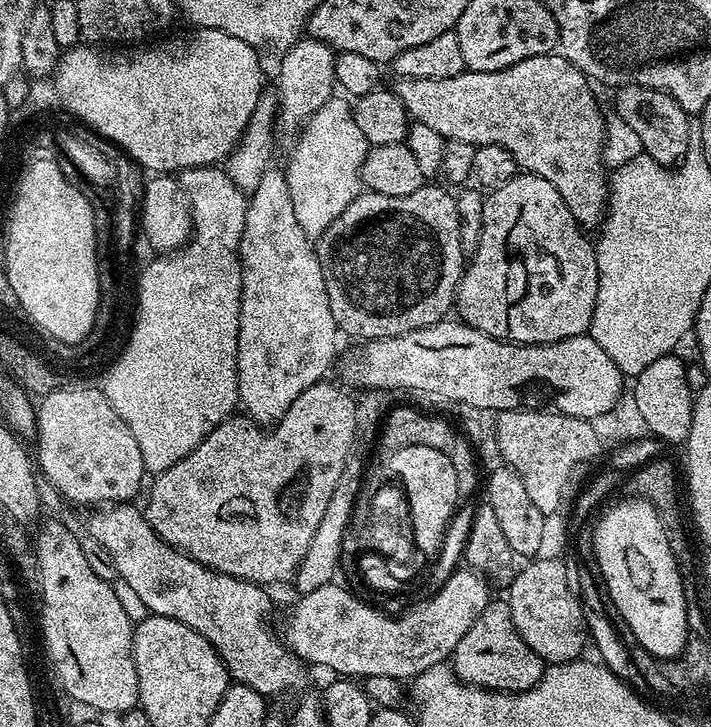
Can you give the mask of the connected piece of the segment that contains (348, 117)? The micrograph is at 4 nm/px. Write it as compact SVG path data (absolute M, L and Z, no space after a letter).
M340 94L333 95L309 116L296 142L296 153L286 163L288 186L302 230L308 237L315 238L324 233L326 226L330 226L346 206L350 206L355 196L360 195L360 167L370 146L366 138L362 138L358 122L354 122L352 104Z

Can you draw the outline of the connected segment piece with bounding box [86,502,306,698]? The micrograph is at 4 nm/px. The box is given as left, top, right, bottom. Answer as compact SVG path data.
M132 502L100 506L88 520L87 535L93 536L110 554L117 577L148 607L153 616L174 618L202 634L220 655L235 683L245 684L265 698L288 692L304 680L305 665L272 633L268 611L272 604L263 587L227 576L200 564L193 556L170 547L150 526L143 511Z

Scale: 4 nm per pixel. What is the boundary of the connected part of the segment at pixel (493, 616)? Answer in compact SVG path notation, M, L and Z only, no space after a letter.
M492 598L489 599L486 610L482 610L482 614L478 614L478 618L474 618L474 626L470 626L470 630L466 630L466 634L462 634L462 642L458 642L458 646L452 651L450 667L459 680L472 684L476 688L490 688L494 692L525 692L530 690L530 686L534 686L540 681L546 662L538 653L530 650L530 646L526 646L522 634L518 634L507 599Z

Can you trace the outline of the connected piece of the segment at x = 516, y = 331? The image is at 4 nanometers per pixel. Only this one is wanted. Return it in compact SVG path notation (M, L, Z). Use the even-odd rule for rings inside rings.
M521 171L514 178L510 178L506 186L491 189L484 202L481 241L478 242L477 252L467 261L460 284L456 288L455 315L474 330L482 330L482 334L490 334L499 340L509 340L512 344L549 344L562 338L585 335L592 327L592 315L598 298L598 262L593 241L587 240L583 235L587 236L577 224L574 214L570 214L566 202L562 202L562 194L558 194L558 190L550 186L546 178L535 176L532 172Z

